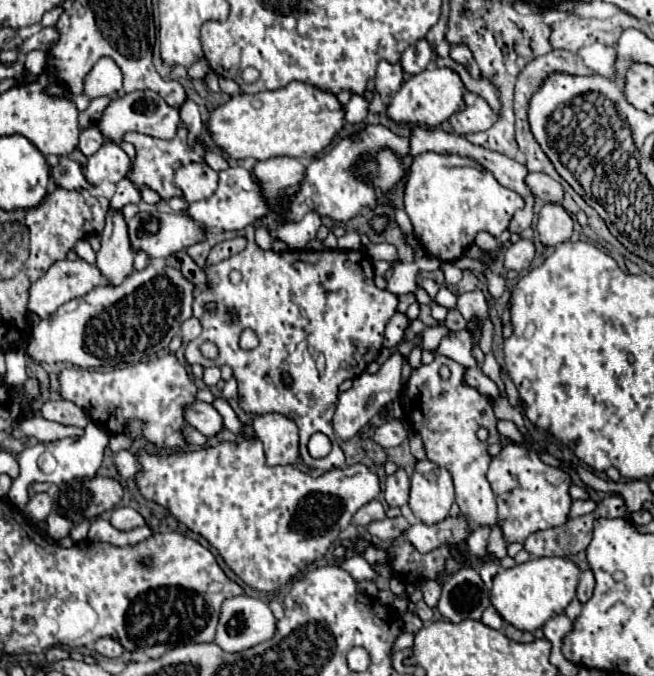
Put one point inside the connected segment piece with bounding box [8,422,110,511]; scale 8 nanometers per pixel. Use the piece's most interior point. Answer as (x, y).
(61, 461)

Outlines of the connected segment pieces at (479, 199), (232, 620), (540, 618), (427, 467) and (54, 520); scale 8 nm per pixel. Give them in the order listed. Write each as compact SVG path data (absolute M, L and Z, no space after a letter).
M424 152L416 156L404 186L404 210L410 216L412 226L420 234L426 252L442 262L460 258L480 230L500 236L508 230L514 212L520 210L522 204L526 204L526 200L514 190L502 188L492 172L470 158L460 158L456 154Z
M242 594L242 596L234 596L234 598L224 600L214 642L224 652L242 652L242 650L248 650L260 642L270 640L274 636L274 630L276 630L276 618L272 614L272 610L268 608L268 604L264 604L258 598Z
M532 558L514 568L502 568L494 576L490 602L498 614L518 630L534 632L556 614L562 614L576 596L578 566L568 558Z
M418 460L410 486L410 508L424 524L438 524L450 514L454 502L454 484L446 468Z
M53 513L47 518L47 533L53 540L59 541L69 536L70 528L72 528L72 522L60 514Z

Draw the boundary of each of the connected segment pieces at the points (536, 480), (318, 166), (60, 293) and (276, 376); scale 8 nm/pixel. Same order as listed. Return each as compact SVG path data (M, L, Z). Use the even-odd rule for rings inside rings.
M510 444L492 458L486 476L496 494L498 524L506 536L506 542L524 542L530 534L562 526L568 520L572 504L568 488L572 480L562 468L544 464L536 452Z
M366 126L366 130L360 132L356 140L340 140L320 158L314 158L306 168L306 178L302 184L302 190L296 194L296 198L290 202L290 220L300 220L308 210L318 212L320 216L328 216L338 222L346 222L354 218L362 206L372 206L376 202L376 192L370 184L354 178L350 174L350 166L356 164L358 154L374 154L380 148L392 148L400 156L408 156L410 152L410 138L396 136L384 126Z
M60 260L30 286L28 310L46 318L54 314L64 302L86 296L102 284L98 268L84 260Z
M250 224L244 230L238 232L222 232L222 234L214 234L214 232L206 232L206 242L194 244L190 248L186 248L186 252L196 260L198 266L202 266L206 270L210 288L202 290L196 298L194 298L194 316L202 322L202 334L192 340L190 344L186 344L186 360L188 364L202 364L204 368L208 366L224 366L228 364L234 370L234 378L238 380L238 394L240 394L240 406L244 412L252 412L252 414L284 414L290 420L296 422L298 430L300 430L300 458L304 460L304 464L314 470L314 472L328 472L330 468L342 468L346 466L344 460L344 452L340 450L334 430L332 430L332 416L336 410L336 402L338 402L338 386L348 380L348 378L356 378L360 376L366 366L370 362L376 360L376 356L382 350L382 340L384 340L384 326L390 320L390 316L396 312L398 308L398 296L392 294L390 290L378 290L374 284L374 268L372 268L372 260L364 250L354 250L354 252L344 252L344 250L318 250L318 252L308 252L308 250L286 250L286 252L262 252L256 242L254 242L254 226ZM236 236L244 236L248 240L246 248L226 260L222 260L220 264L206 264L208 254L212 250L212 246L216 246L218 242L236 238ZM238 270L242 274L242 282L240 284L232 284L230 282L230 272ZM208 302L216 304L214 312L208 312L204 306ZM226 310L236 310L238 312L238 320L232 322L232 318L226 314ZM244 328L252 328L258 338L260 344L254 350L242 350L238 346L238 338L240 332ZM204 340L212 340L216 342L220 356L216 360L204 360L204 356L200 354L200 344ZM304 344L302 348L302 360L300 362L290 362L290 356L298 350L298 346ZM320 356L324 358L324 370L320 372L318 360ZM288 372L292 378L292 386L284 384L282 374ZM314 432L322 432L332 440L332 452L326 458L312 458L308 454L308 440Z

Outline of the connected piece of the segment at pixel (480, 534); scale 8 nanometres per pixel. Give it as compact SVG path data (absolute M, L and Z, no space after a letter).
M482 526L474 532L470 532L470 538L466 540L468 544L468 554L472 556L482 556L486 552L486 542L488 542L488 534L490 534L490 526Z

